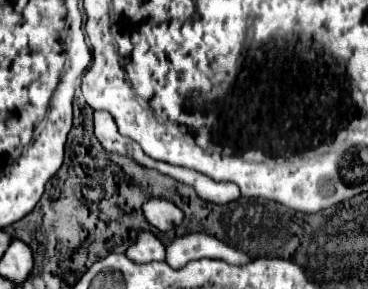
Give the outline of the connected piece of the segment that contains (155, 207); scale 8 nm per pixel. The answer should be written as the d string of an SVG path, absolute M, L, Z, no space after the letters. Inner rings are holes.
M154 197L142 203L142 211L144 211L146 221L160 231L170 231L174 225L180 225L184 217L182 211L174 203L166 199L154 199Z

